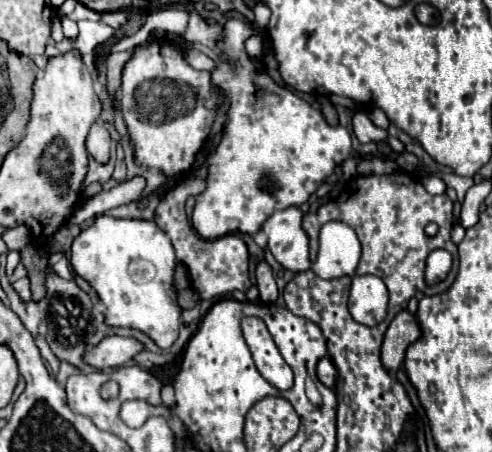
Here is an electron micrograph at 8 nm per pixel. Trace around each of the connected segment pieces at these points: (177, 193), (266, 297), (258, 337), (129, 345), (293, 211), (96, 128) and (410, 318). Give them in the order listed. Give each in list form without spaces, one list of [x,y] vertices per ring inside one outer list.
[[[190,177],[182,183],[178,183],[174,189],[170,189],[162,197],[160,205],[154,211],[154,221],[164,231],[168,231],[172,245],[176,249],[176,259],[188,267],[192,287],[198,291],[200,299],[218,299],[218,297],[224,297],[236,289],[248,291],[252,283],[248,277],[248,249],[246,249],[244,241],[238,235],[204,239],[194,231],[194,227],[188,221],[184,205],[189,197],[200,195],[204,191],[204,187],[206,187],[204,177]]]
[[[260,261],[256,267],[256,283],[258,283],[260,299],[264,303],[274,303],[278,299],[279,290],[276,287],[276,279],[274,279],[272,267],[266,261]]]
[[[246,317],[242,321],[242,331],[260,375],[278,389],[290,389],[292,371],[288,369],[288,363],[282,359],[265,323],[257,317]]]
[[[106,337],[94,349],[90,349],[84,359],[94,369],[114,369],[130,361],[134,355],[144,351],[144,345],[134,337]]]
[[[298,207],[276,211],[262,231],[268,235],[268,249],[284,269],[292,273],[310,269],[308,237],[302,229],[302,211]]]
[[[96,121],[90,127],[90,133],[86,137],[86,151],[88,155],[92,155],[96,161],[108,161],[108,151],[110,151],[110,133],[108,129]]]
[[[400,311],[386,335],[384,335],[384,343],[382,343],[382,363],[384,367],[390,371],[390,373],[396,373],[398,367],[402,365],[404,361],[404,355],[406,355],[406,349],[418,341],[422,337],[422,329],[420,329],[420,323],[416,319],[416,315],[412,315],[410,311]]]

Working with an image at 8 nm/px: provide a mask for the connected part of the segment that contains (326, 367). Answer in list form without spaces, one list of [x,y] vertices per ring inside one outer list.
[[[322,357],[320,361],[318,361],[318,367],[316,367],[316,373],[318,373],[318,379],[326,385],[326,387],[334,387],[334,383],[336,383],[336,367],[334,367],[334,363],[328,359],[328,357]]]

